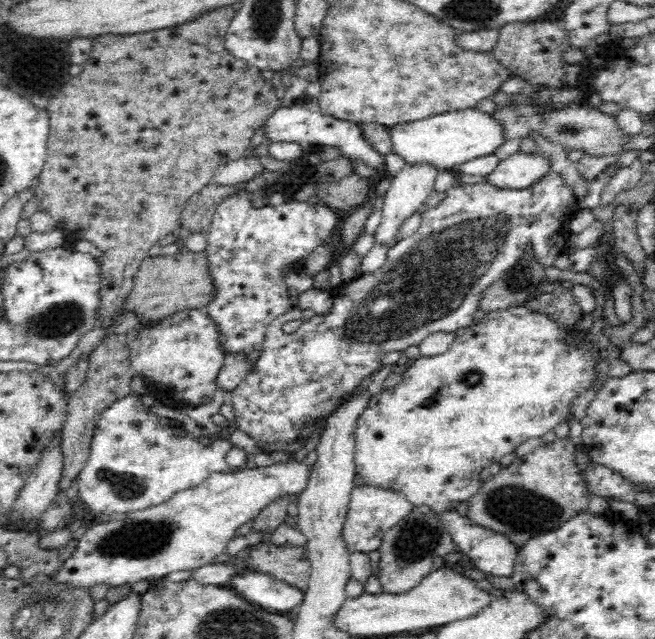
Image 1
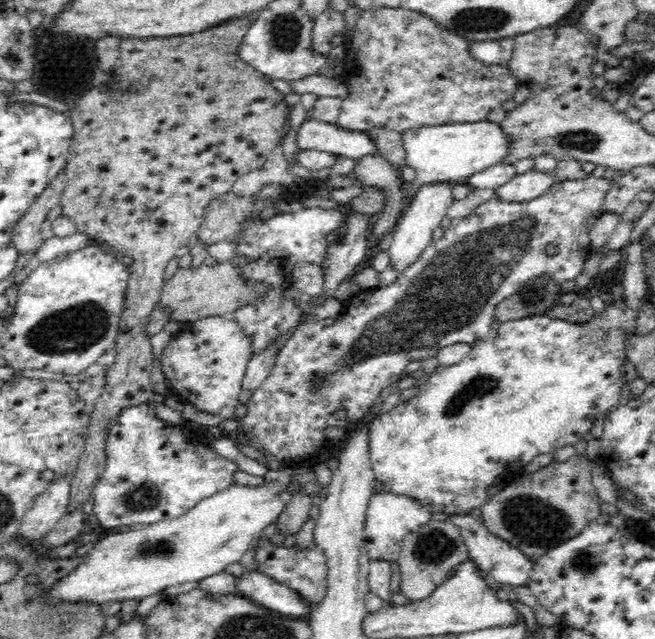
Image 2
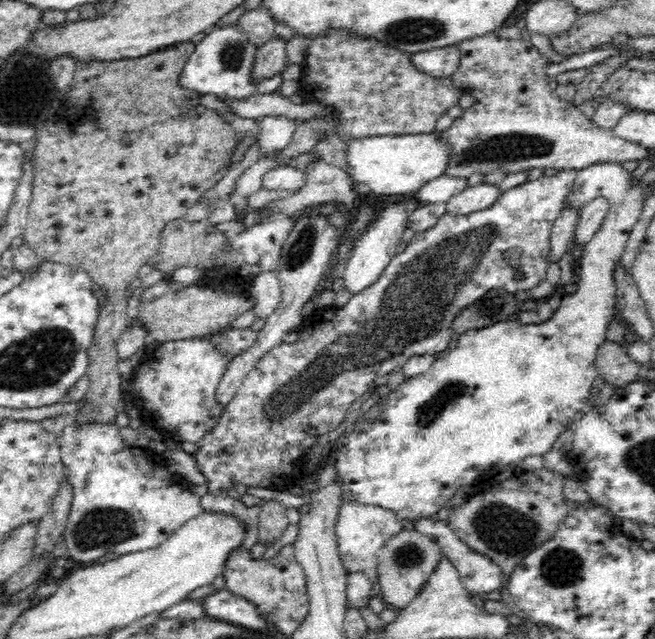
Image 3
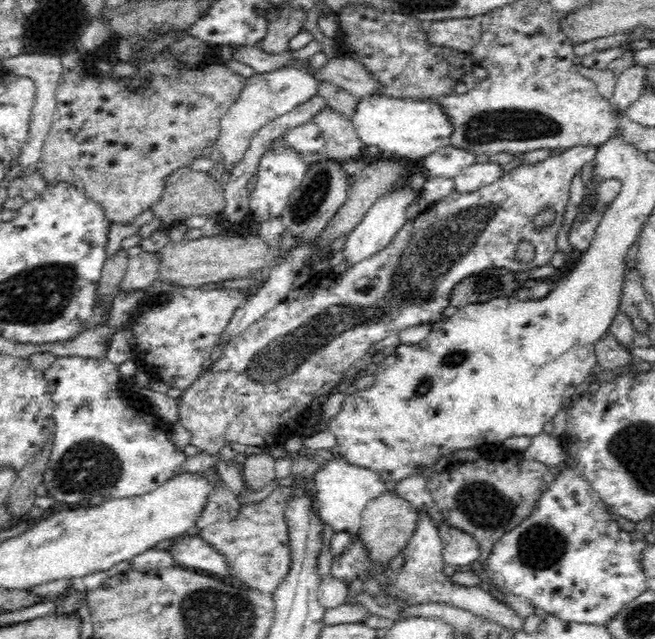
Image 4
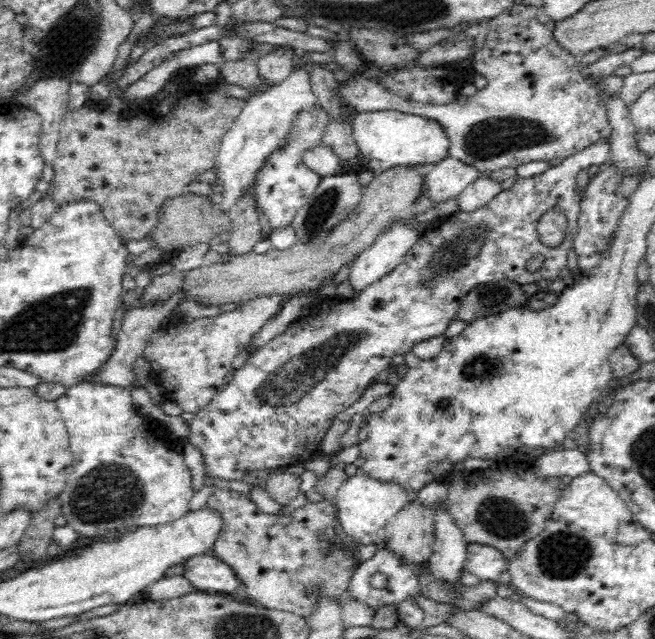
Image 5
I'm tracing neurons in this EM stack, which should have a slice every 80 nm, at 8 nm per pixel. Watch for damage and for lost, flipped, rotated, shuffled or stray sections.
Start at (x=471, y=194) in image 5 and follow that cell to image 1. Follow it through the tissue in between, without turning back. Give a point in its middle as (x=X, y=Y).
(x=519, y=171)

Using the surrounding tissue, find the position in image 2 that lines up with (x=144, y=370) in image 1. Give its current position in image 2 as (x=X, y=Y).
(x=164, y=377)

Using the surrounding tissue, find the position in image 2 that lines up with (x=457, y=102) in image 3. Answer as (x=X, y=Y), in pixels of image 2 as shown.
(x=505, y=93)

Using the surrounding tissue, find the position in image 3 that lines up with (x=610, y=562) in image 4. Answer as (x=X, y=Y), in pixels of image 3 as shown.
(x=631, y=577)

